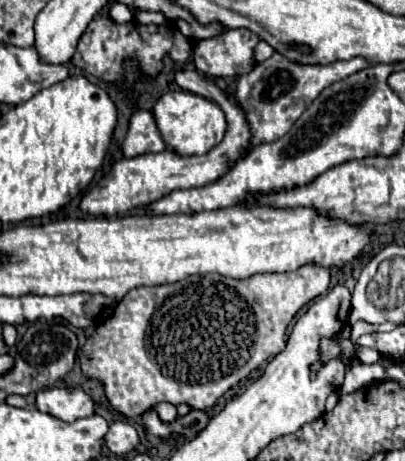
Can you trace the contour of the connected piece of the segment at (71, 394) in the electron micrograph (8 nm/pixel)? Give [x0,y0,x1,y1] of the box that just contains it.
[36,388,94,422]

